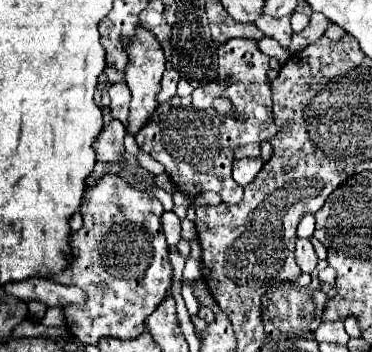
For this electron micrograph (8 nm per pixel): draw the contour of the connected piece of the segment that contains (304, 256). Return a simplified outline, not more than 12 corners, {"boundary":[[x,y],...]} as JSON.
{"boundary":[[296,239],[296,263],[314,271],[318,257],[310,239]]}

